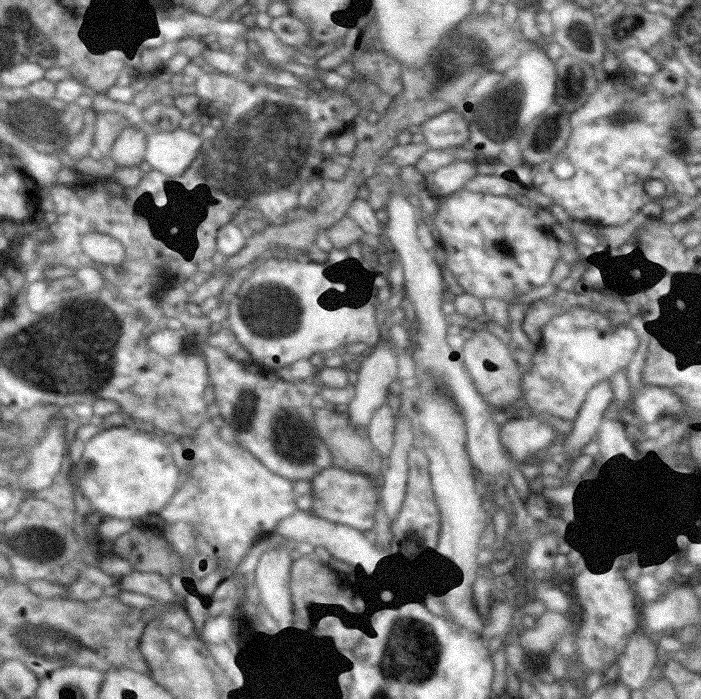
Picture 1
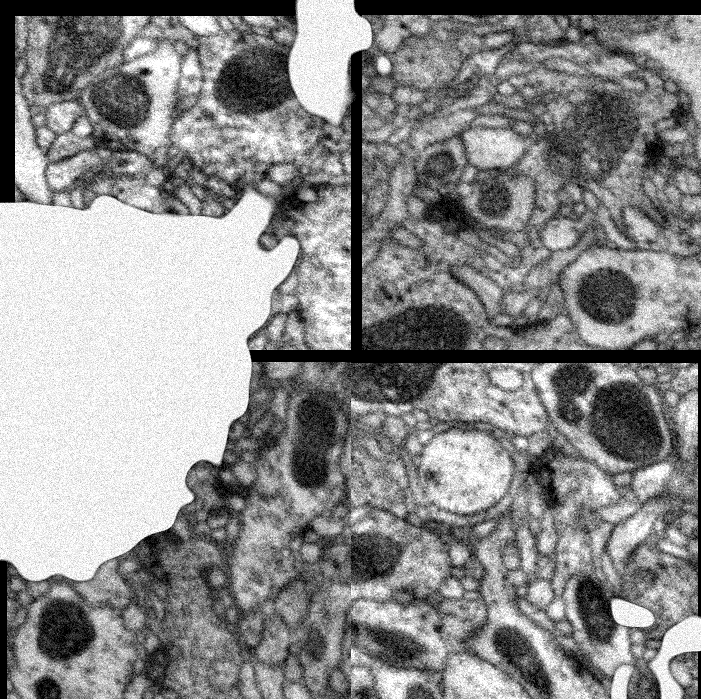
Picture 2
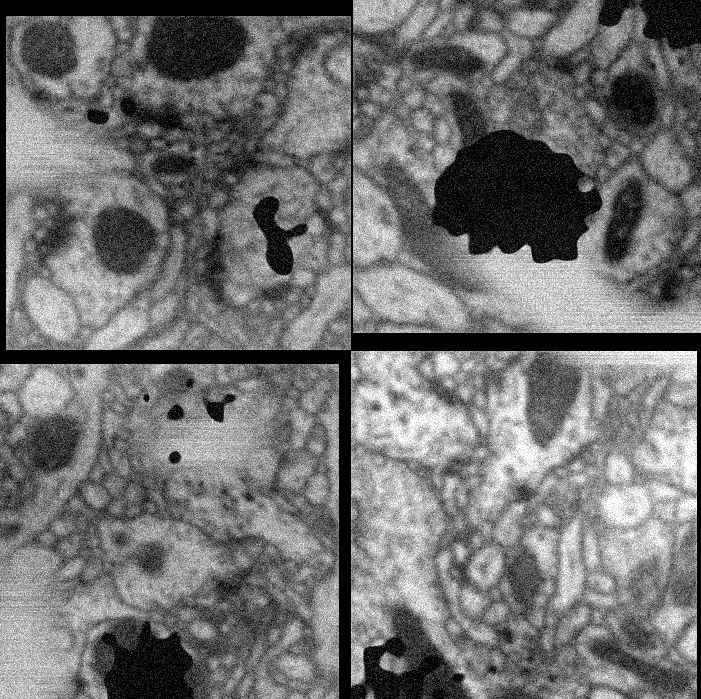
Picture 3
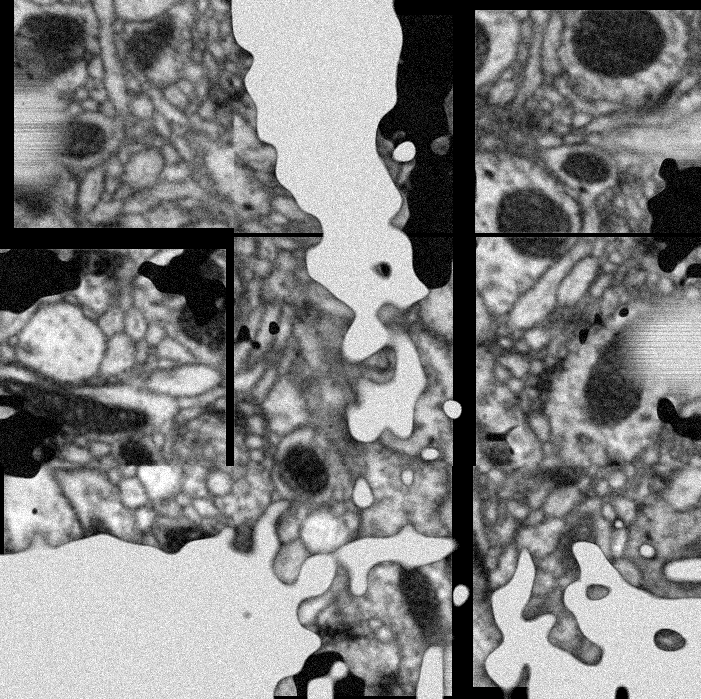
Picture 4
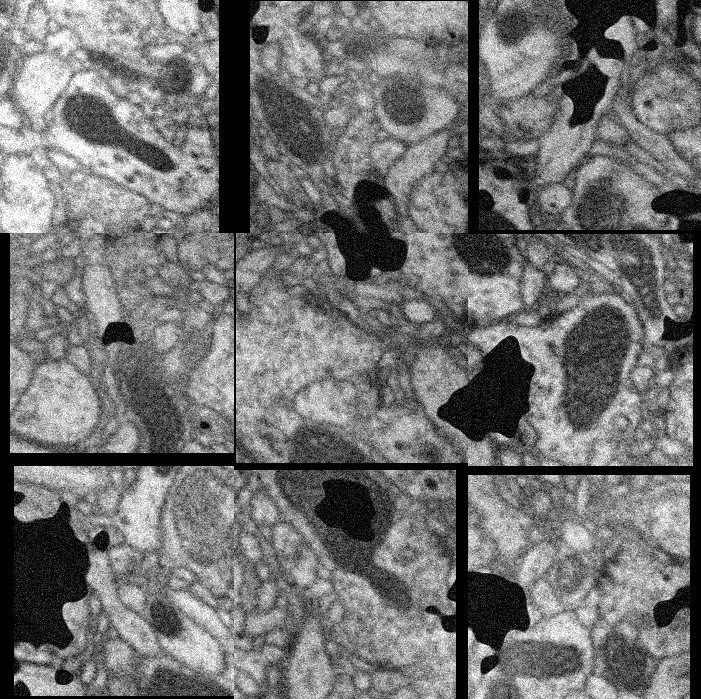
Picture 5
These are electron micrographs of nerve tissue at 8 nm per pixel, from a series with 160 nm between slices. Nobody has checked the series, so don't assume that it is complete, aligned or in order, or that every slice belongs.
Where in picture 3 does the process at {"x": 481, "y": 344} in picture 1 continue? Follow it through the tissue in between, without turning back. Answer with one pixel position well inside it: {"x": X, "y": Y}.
{"x": 53, "y": 318}

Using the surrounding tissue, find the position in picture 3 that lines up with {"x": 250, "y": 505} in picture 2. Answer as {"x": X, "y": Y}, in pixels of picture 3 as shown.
{"x": 485, "y": 453}

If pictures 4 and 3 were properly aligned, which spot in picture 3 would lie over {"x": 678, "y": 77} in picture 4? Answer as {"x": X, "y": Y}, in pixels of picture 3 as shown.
{"x": 253, "y": 71}

